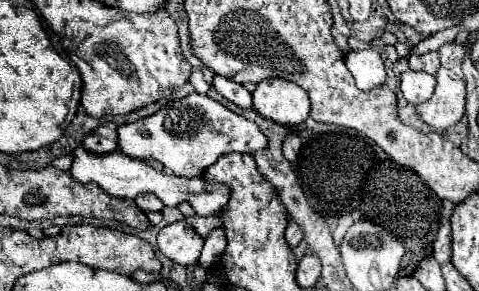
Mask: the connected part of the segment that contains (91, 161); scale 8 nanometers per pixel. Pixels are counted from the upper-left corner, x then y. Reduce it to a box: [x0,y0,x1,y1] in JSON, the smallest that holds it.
[70,147,230,215]

